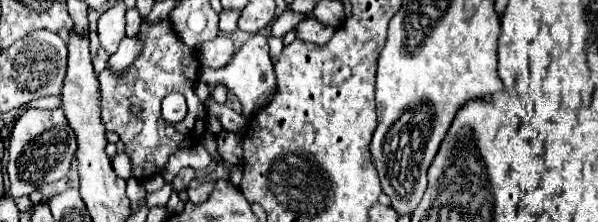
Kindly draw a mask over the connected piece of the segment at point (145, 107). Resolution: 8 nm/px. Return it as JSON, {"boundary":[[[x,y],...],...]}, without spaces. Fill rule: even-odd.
{"boundary":[[[160,21],[156,25],[142,25],[140,29],[140,37],[144,41],[144,51],[142,55],[134,61],[134,65],[120,77],[112,75],[110,69],[104,69],[98,77],[100,81],[100,111],[102,111],[102,123],[108,131],[116,131],[120,135],[120,139],[124,141],[126,145],[126,155],[130,157],[132,161],[132,175],[138,179],[138,181],[146,181],[144,177],[152,177],[156,173],[162,173],[162,169],[166,167],[168,163],[168,157],[180,149],[180,147],[188,147],[188,145],[196,145],[202,141],[202,135],[206,133],[206,105],[196,97],[194,93],[194,85],[198,81],[198,67],[200,67],[200,61],[198,61],[198,53],[194,49],[190,49],[188,45],[180,43],[180,39],[176,35],[172,35],[172,27],[168,21]],[[172,91],[178,91],[186,97],[188,101],[188,115],[176,123],[176,125],[170,125],[162,119],[160,115],[160,103],[162,99],[172,93]]]}

